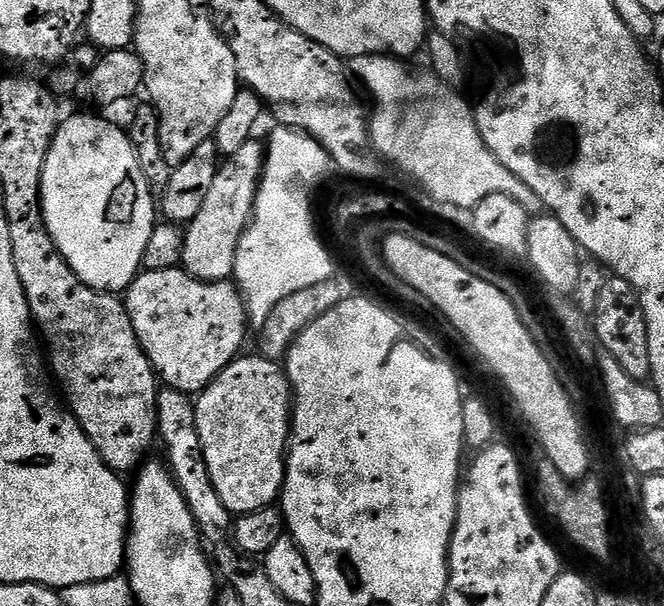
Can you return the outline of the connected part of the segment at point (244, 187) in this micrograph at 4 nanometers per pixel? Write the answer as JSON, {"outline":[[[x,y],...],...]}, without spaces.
{"outline":[[[248,140],[242,150],[223,161],[224,168],[223,164],[217,167],[214,183],[210,185],[210,194],[206,194],[206,202],[202,202],[202,210],[198,210],[191,224],[187,225],[182,267],[195,280],[228,280],[235,273],[240,239],[252,221],[260,180],[264,177],[266,148],[258,140]]]}

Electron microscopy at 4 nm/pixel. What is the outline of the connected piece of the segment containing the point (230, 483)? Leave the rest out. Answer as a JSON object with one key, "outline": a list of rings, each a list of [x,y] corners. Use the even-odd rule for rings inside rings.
{"outline":[[[261,354],[241,355],[209,382],[207,388],[195,397],[194,403],[202,454],[218,498],[233,514],[273,507],[284,491],[284,469],[292,431],[294,397],[287,371],[277,361],[268,360]]]}

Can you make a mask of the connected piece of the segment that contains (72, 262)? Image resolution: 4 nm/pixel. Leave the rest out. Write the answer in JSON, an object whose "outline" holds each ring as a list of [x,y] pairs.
{"outline":[[[72,116],[69,120],[67,117],[61,123],[55,138],[52,140],[52,149],[46,158],[46,166],[42,172],[42,186],[40,187],[40,201],[42,202],[48,233],[50,238],[54,238],[57,250],[66,258],[70,270],[74,270],[74,274],[78,274],[78,278],[82,278],[82,282],[86,282],[86,286],[96,288],[99,292],[113,294],[123,293],[136,279],[144,263],[146,242],[150,242],[150,234],[156,229],[158,223],[157,197],[154,195],[152,187],[146,182],[146,174],[142,174],[142,166],[138,162],[136,145],[132,143],[131,135],[125,129],[124,132],[118,125],[111,124],[108,120],[99,120],[96,116]]]}

